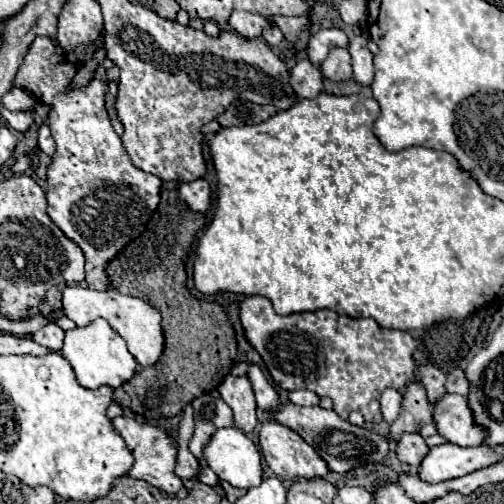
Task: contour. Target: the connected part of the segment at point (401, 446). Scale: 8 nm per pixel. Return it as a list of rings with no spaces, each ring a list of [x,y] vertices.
[[[404,434],[396,442],[398,460],[406,462],[406,464],[412,464],[412,466],[418,466],[428,450],[430,448],[426,446],[426,442],[424,442],[424,438],[420,434]]]

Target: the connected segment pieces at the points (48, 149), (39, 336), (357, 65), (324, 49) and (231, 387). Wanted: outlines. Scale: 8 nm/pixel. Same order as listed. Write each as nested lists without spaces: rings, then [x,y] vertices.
[[[40,124],[40,128],[38,128],[38,148],[42,152],[46,152],[48,156],[54,156],[56,146],[54,146],[54,138],[50,134],[50,128],[46,124]]]
[[[54,322],[42,326],[40,330],[36,330],[32,334],[32,340],[38,342],[40,346],[46,346],[50,350],[60,350],[62,348],[62,340],[64,340],[64,330],[60,326],[56,326]]]
[[[356,36],[350,46],[348,52],[352,56],[352,80],[356,80],[356,84],[360,86],[370,86],[374,80],[374,64],[372,64],[372,54],[366,48],[368,38],[366,36]]]
[[[328,28],[328,30],[320,30],[316,32],[308,46],[306,46],[306,54],[308,54],[308,60],[316,66],[320,66],[320,62],[328,56],[328,52],[336,46],[348,46],[348,38],[342,30],[336,30],[336,28]]]
[[[226,376],[224,382],[218,386],[218,392],[220,392],[220,398],[234,412],[234,426],[244,434],[252,434],[258,420],[256,420],[256,400],[248,378]]]

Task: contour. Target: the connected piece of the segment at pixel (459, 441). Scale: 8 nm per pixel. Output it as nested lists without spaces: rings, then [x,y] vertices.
[[[444,394],[432,404],[432,416],[436,432],[456,446],[480,446],[486,430],[474,424],[468,402],[460,394]]]

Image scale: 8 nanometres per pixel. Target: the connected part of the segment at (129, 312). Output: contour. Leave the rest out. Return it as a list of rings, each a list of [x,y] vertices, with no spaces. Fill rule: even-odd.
[[[66,286],[62,292],[62,310],[64,310],[64,316],[76,322],[76,326],[86,326],[98,316],[104,318],[126,340],[130,354],[138,360],[140,366],[152,366],[162,356],[164,338],[162,338],[162,326],[160,326],[160,312],[140,298],[124,296],[114,288],[92,290],[92,288],[80,288],[80,286]]]

